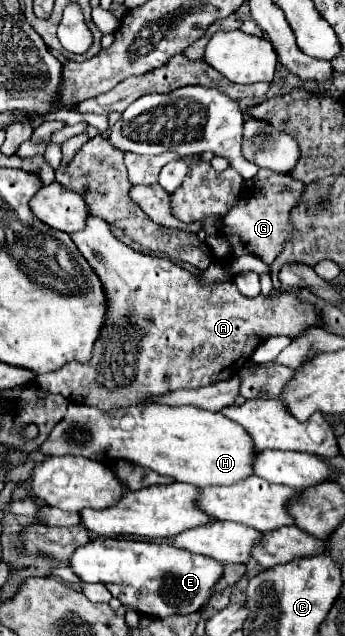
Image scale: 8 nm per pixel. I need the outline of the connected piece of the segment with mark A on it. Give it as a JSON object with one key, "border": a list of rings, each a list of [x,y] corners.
{"border":[[[89,216],[87,226],[81,232],[71,234],[71,240],[105,284],[109,318],[105,320],[105,328],[101,330],[89,364],[73,362],[65,364],[65,368],[59,368],[57,372],[49,372],[47,376],[37,376],[41,388],[57,392],[69,402],[109,410],[117,406],[137,404],[147,396],[167,394],[177,388],[209,386],[235,376],[235,372],[239,372],[249,362],[259,342],[265,342],[271,336],[295,338],[307,328],[323,326],[323,320],[315,312],[315,306],[311,302],[299,300],[289,292],[279,292],[269,298],[263,294],[257,298],[247,298],[231,280],[219,282],[211,290],[201,288],[195,272],[171,262],[169,258],[141,254],[129,248],[111,232],[109,224],[103,218]]]}

